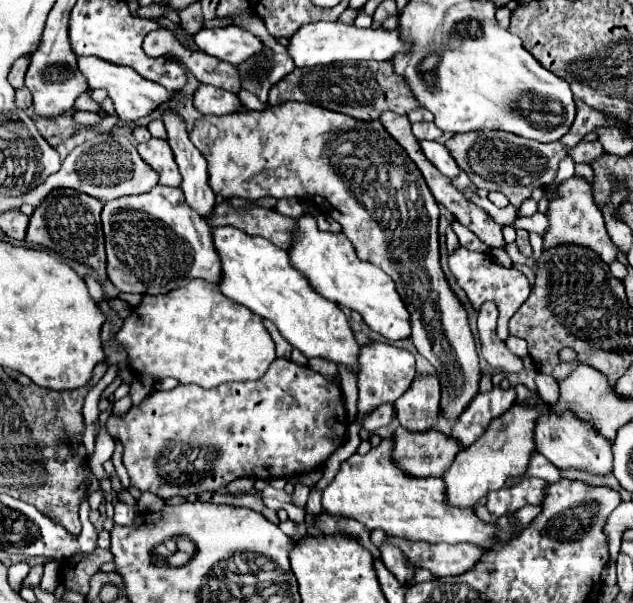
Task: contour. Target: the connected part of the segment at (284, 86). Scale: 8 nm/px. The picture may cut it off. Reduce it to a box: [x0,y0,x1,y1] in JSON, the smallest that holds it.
[270,61,420,121]

